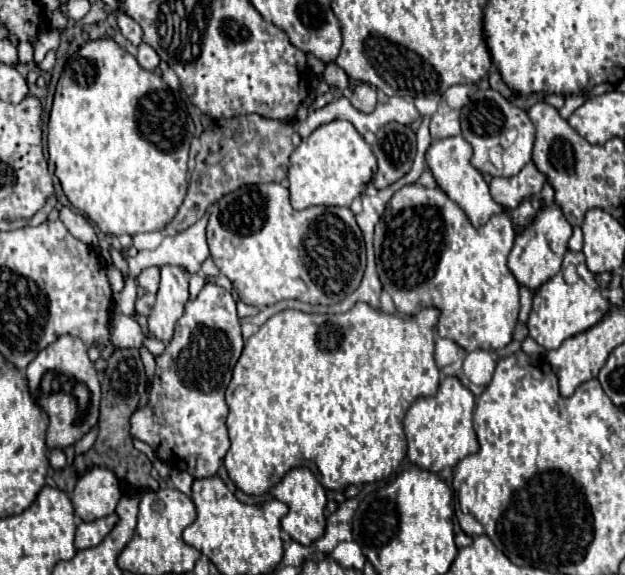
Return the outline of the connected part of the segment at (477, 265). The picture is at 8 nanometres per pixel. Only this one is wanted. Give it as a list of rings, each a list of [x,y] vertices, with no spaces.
[[[408,184],[400,188],[392,200],[388,202],[380,222],[376,224],[374,234],[374,250],[376,250],[376,264],[378,276],[384,290],[392,296],[396,308],[410,316],[426,306],[440,308],[442,316],[438,322],[438,336],[450,338],[460,344],[464,350],[498,350],[504,348],[512,340],[512,330],[518,322],[520,310],[520,296],[518,296],[518,282],[514,274],[508,270],[508,254],[514,244],[514,224],[508,212],[494,214],[484,226],[474,228],[468,220],[466,212],[452,202],[446,192],[440,188],[426,188],[422,184]]]

